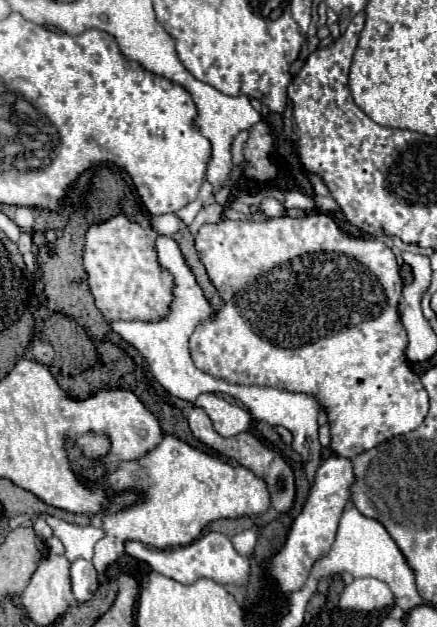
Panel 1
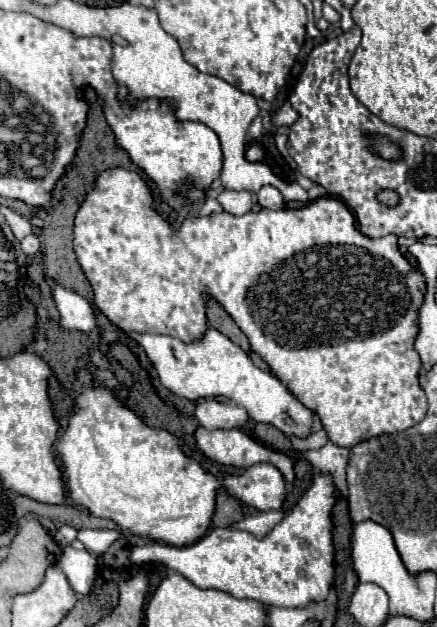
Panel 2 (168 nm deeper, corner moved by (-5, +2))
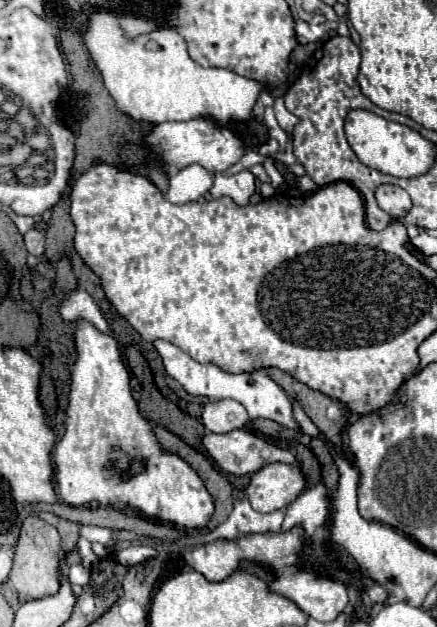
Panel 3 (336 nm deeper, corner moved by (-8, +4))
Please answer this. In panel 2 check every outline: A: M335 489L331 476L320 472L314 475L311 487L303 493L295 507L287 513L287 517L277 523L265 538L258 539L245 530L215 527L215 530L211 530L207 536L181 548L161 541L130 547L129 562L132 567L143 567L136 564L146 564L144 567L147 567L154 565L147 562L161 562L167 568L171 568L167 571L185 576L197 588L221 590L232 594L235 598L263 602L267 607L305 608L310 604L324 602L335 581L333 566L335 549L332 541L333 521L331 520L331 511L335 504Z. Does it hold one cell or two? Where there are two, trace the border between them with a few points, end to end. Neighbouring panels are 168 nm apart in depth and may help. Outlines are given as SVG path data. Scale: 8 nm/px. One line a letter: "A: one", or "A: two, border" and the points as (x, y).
A: one

